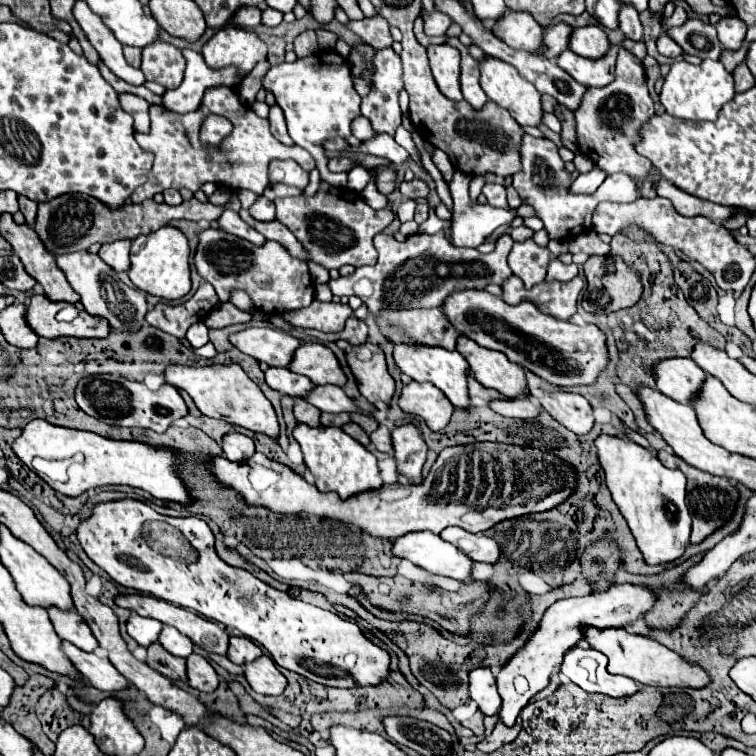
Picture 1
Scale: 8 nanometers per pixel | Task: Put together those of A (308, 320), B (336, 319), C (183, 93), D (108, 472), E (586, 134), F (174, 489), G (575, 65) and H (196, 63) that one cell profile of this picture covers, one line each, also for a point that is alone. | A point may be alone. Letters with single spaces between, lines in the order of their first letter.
A B
C H
D F
E
G

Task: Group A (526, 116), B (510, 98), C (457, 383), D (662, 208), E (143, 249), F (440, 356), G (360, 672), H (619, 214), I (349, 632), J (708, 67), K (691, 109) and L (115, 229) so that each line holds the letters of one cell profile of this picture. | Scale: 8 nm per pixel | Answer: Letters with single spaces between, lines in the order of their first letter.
A B
C F
D H
E
G I
J K
L

